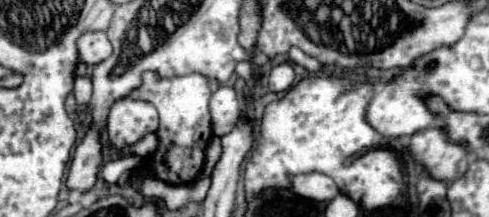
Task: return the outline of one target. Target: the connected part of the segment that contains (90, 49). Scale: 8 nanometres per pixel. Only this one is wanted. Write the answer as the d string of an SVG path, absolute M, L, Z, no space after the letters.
M103 31L83 33L77 41L77 49L79 59L87 65L97 65L111 55L111 43L107 41L107 35Z

